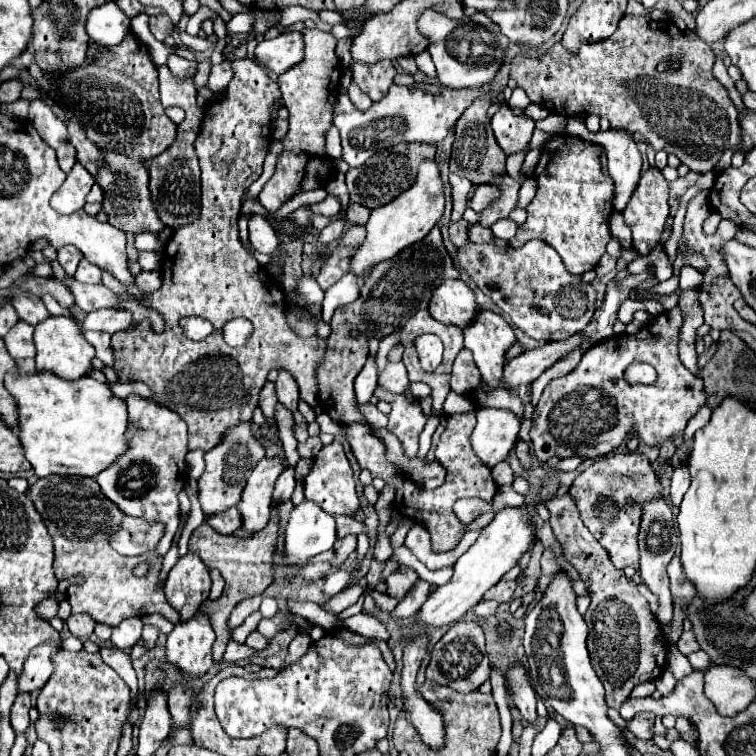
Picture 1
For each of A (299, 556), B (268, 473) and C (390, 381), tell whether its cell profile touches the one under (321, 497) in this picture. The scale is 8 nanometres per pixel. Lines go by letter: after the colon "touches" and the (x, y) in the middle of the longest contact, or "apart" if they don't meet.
A: touches (319, 507)
B: apart
C: apart

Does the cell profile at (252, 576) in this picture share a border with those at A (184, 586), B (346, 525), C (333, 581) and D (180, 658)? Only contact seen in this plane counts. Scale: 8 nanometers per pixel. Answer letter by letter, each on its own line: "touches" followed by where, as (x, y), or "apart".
A: touches (200, 559)
B: apart
C: apart
D: touches (213, 631)

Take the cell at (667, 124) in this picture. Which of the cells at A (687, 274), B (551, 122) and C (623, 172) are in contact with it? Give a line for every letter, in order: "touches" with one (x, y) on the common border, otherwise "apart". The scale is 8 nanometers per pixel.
A: apart
B: touches (559, 114)
C: touches (623, 128)

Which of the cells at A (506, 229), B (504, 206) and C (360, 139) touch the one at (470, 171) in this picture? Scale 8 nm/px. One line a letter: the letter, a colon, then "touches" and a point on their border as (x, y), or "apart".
A: apart
B: touches (497, 176)
C: touches (467, 107)

